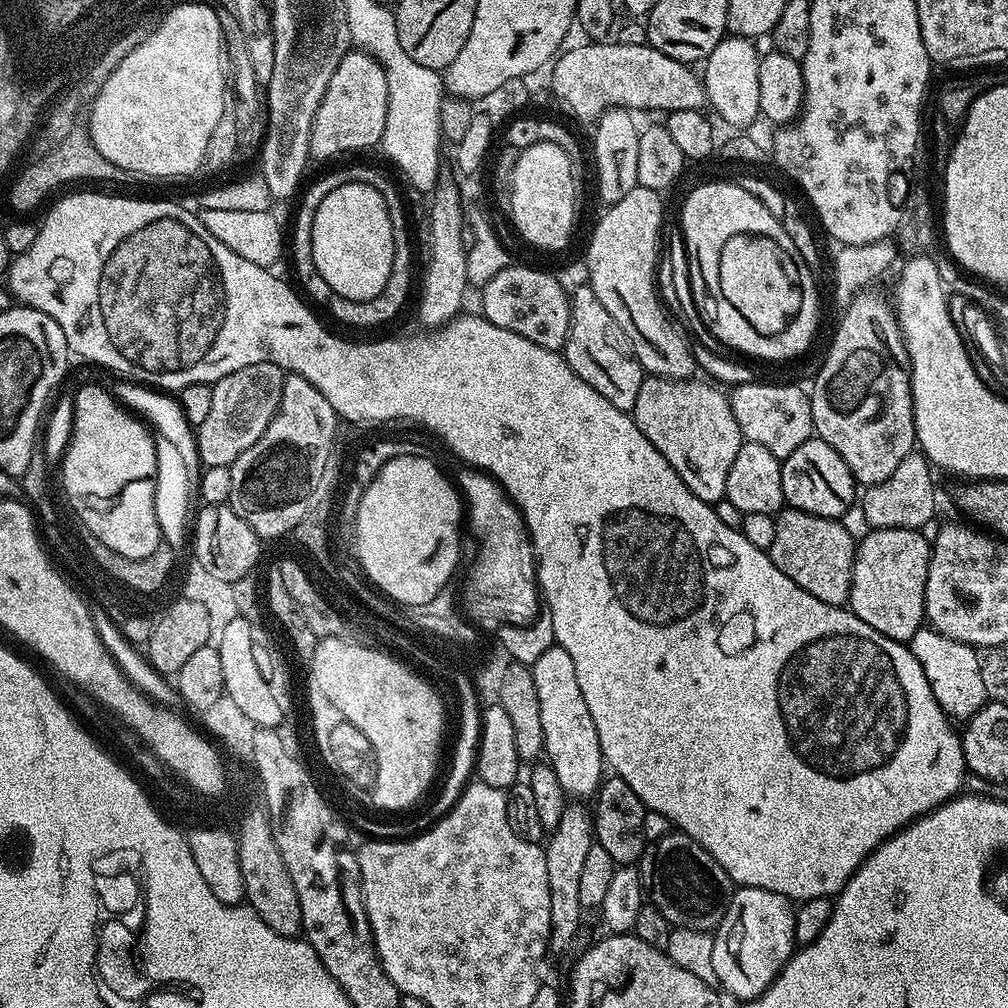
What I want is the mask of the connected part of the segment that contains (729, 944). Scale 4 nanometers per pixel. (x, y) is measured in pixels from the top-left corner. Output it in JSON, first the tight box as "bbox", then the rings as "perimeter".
{"bbox":[714,887,796,1002],"perimeter":[[[737,887],[732,893],[726,914],[714,930],[714,974],[718,974],[718,985],[725,993],[729,992],[737,1002],[756,1000],[780,976],[780,971],[788,965],[796,944],[794,922],[796,908],[787,896],[762,890],[761,888]]]}

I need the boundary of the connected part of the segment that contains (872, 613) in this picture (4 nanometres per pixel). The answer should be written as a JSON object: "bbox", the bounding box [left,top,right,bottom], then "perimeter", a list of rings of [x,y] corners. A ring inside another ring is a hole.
{"bbox":[847,528,932,642],"perimeter":[[[874,528],[856,545],[847,607],[855,616],[862,618],[862,622],[874,626],[874,630],[886,634],[886,638],[891,640],[901,642],[912,640],[918,629],[925,627],[926,624],[924,599],[932,554],[929,537],[924,537],[924,534],[915,528]]]}

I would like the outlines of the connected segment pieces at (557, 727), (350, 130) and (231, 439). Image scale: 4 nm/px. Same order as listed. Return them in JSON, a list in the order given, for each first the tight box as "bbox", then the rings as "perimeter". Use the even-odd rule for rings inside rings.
[{"bbox":[530,642,606,797],"perimeter":[[[554,642],[550,650],[546,650],[546,654],[542,654],[542,658],[530,667],[534,686],[538,689],[538,711],[542,713],[542,738],[547,763],[551,764],[554,774],[558,774],[558,782],[569,797],[591,797],[602,783],[606,765],[604,755],[600,753],[598,730],[594,730],[594,718],[590,718],[582,689],[578,687],[574,661],[561,644]]]},{"bbox":[310,50,386,160],"perimeter":[[[349,50],[338,62],[310,134],[310,153],[328,160],[339,152],[356,152],[359,148],[376,148],[386,126],[386,76],[384,67],[373,56]]]},{"bbox":[196,362,286,469],"perimeter":[[[254,362],[254,366],[242,366],[234,374],[226,374],[217,384],[212,385],[214,398],[210,401],[210,410],[206,422],[198,425],[196,445],[200,463],[205,469],[210,467],[229,467],[266,434],[266,426],[282,402],[282,386],[286,373],[283,368],[270,362]]]}]

